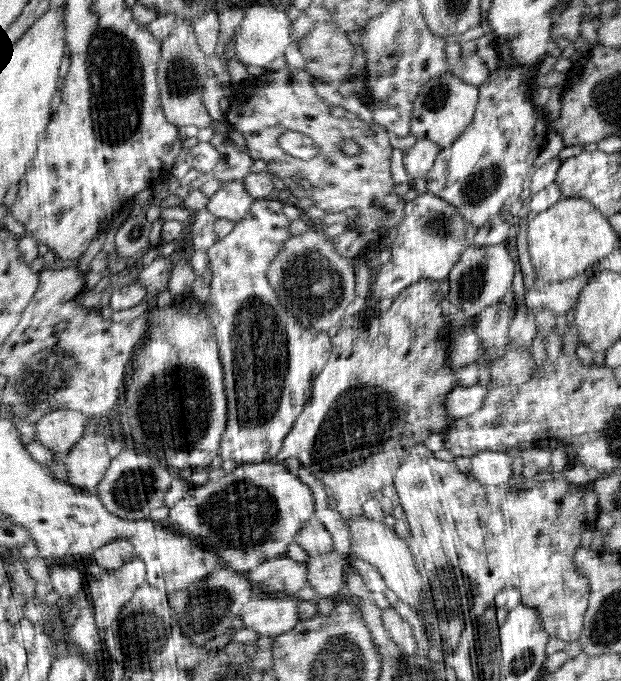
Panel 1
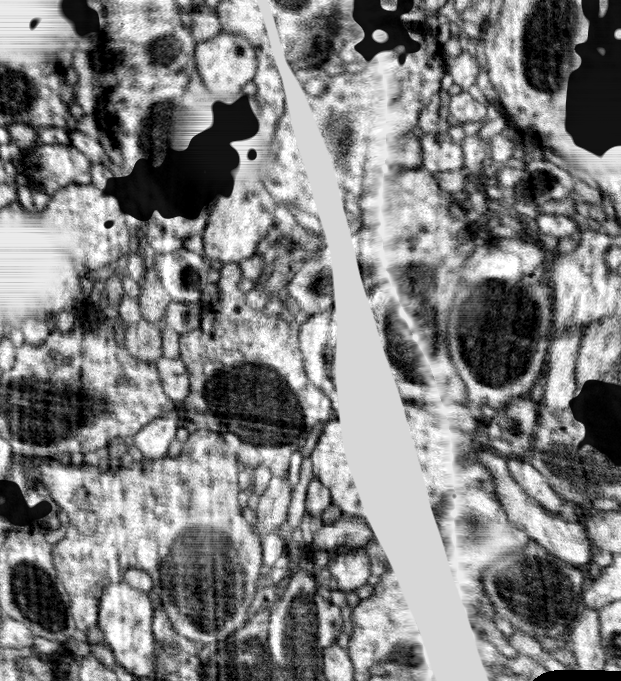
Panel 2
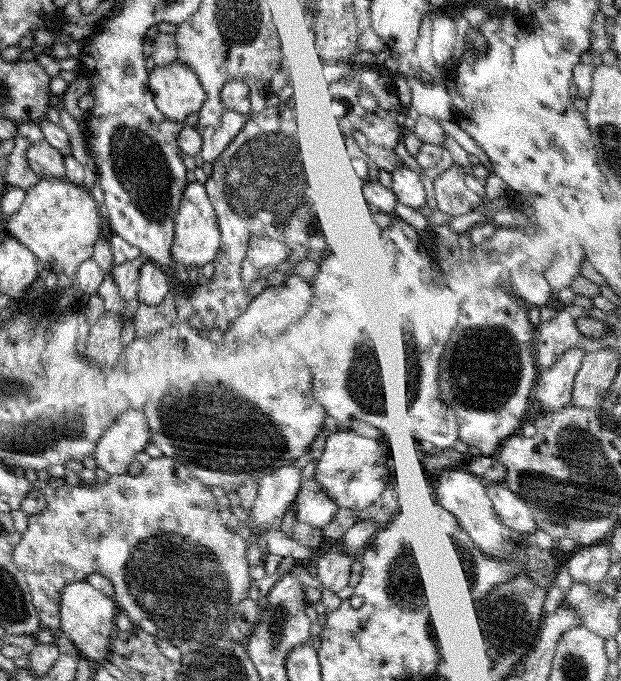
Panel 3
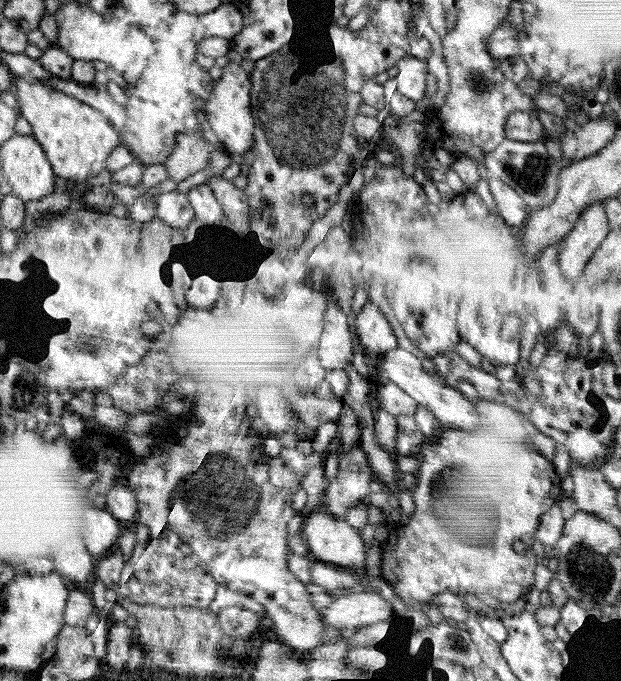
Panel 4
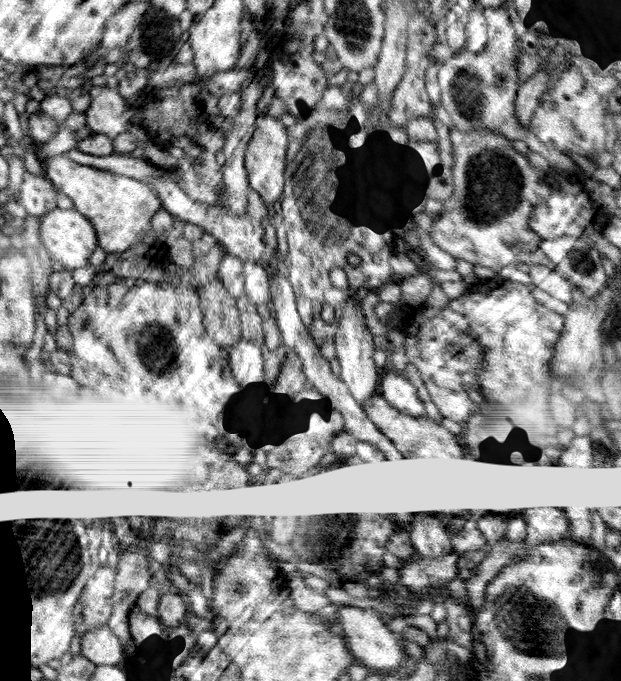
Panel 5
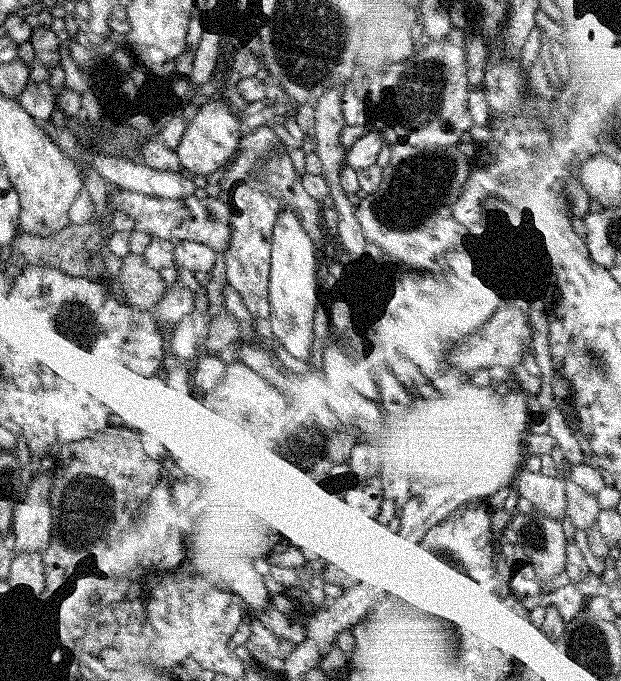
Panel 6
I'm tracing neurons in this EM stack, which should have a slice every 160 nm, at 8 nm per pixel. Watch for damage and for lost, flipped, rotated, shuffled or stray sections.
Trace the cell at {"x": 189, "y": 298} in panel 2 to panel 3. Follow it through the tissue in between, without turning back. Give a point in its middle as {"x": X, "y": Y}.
{"x": 153, "y": 286}

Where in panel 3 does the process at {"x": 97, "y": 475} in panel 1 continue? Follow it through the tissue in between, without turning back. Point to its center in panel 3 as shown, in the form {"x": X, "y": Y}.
{"x": 554, "y": 388}

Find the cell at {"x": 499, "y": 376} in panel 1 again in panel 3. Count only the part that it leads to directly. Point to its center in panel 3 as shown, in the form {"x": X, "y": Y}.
{"x": 104, "y": 345}

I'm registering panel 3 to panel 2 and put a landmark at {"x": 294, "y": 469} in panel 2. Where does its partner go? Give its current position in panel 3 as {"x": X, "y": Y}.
{"x": 284, "y": 490}

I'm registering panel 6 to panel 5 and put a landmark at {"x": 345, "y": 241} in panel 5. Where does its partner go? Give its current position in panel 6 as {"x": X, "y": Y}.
{"x": 284, "y": 215}

